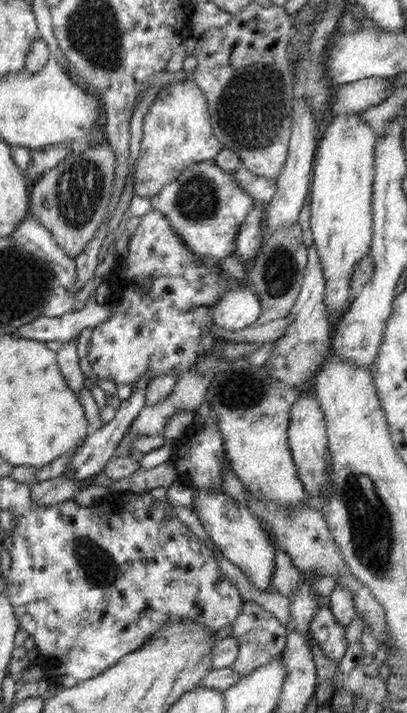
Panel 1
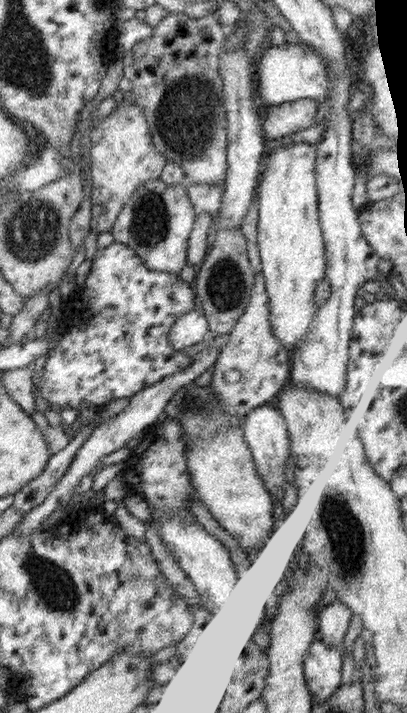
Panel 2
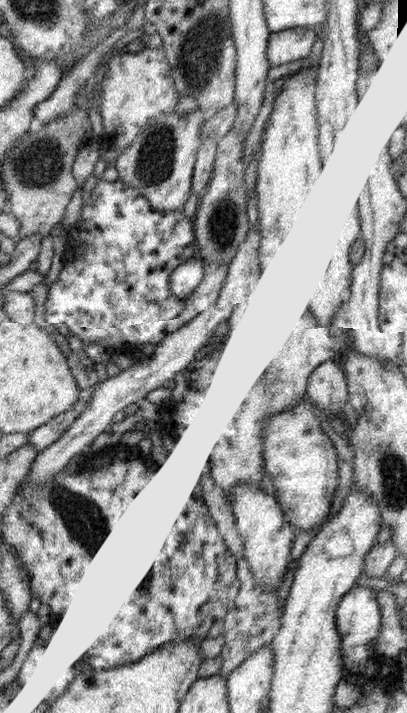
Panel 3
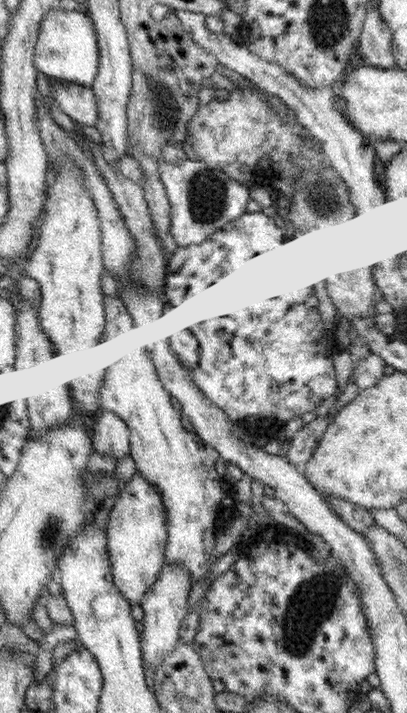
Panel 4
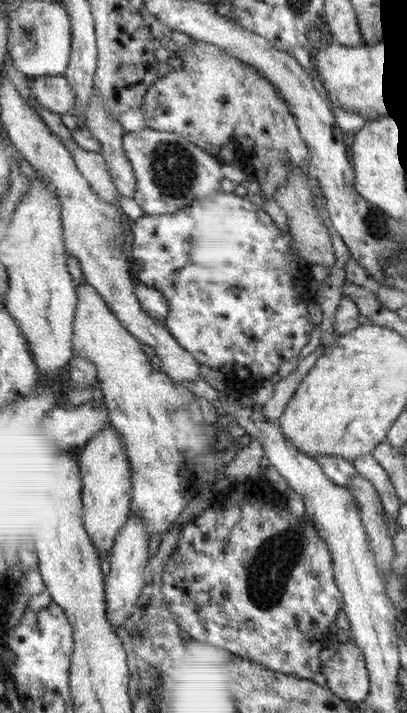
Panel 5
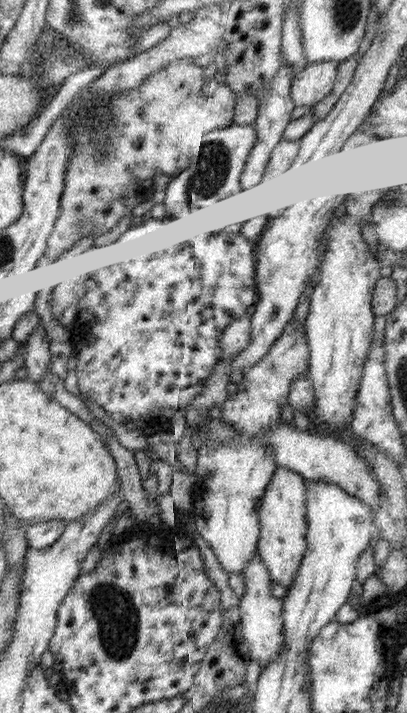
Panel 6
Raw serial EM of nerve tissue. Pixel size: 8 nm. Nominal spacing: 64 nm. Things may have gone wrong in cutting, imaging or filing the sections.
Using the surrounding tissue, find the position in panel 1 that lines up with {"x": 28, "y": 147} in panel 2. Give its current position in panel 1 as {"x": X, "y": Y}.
{"x": 85, "y": 113}

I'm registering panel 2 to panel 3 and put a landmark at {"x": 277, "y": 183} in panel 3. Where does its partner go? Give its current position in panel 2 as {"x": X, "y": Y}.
{"x": 278, "y": 252}

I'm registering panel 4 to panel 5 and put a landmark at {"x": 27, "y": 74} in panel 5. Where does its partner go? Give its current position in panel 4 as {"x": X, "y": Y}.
{"x": 55, "y": 79}

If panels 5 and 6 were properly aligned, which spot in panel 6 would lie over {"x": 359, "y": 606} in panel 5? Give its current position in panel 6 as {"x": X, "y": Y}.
{"x": 29, "y": 653}

